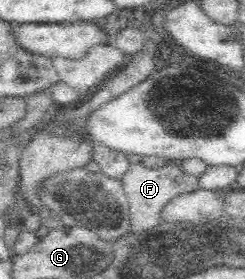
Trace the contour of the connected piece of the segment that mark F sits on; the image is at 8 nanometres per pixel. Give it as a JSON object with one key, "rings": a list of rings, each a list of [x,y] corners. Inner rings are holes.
{"rings":[[[165,159],[166,163],[162,167],[148,168],[142,164],[142,160],[136,164],[130,164],[128,171],[124,173],[121,179],[123,191],[129,201],[129,212],[131,219],[131,228],[129,231],[147,231],[149,228],[160,224],[160,211],[162,207],[171,199],[182,194],[196,193],[200,191],[199,172],[195,175],[187,173],[182,166],[182,161],[178,159]]]}

